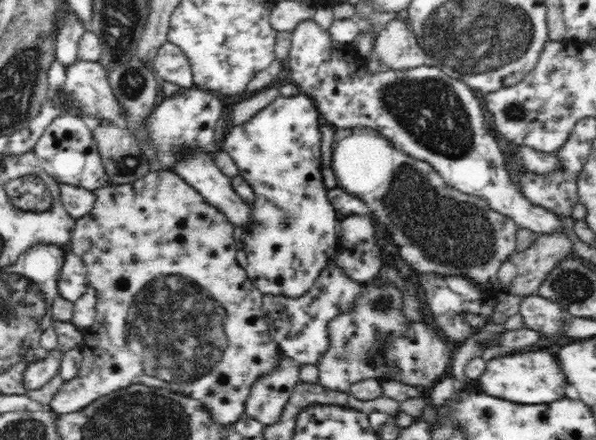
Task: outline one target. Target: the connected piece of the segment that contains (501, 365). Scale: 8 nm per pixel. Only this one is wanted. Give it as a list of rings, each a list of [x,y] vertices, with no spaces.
[[[530,351],[530,353],[518,353],[518,355],[508,355],[508,357],[487,361],[478,383],[486,394],[500,399],[514,401],[514,403],[543,404],[566,398],[568,381],[552,353]]]

